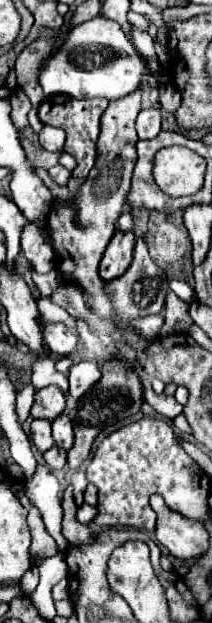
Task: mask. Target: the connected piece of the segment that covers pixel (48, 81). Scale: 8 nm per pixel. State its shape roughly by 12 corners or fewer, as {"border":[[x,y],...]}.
{"border":[[96,16],[44,60],[44,96],[156,86],[120,24]]}

